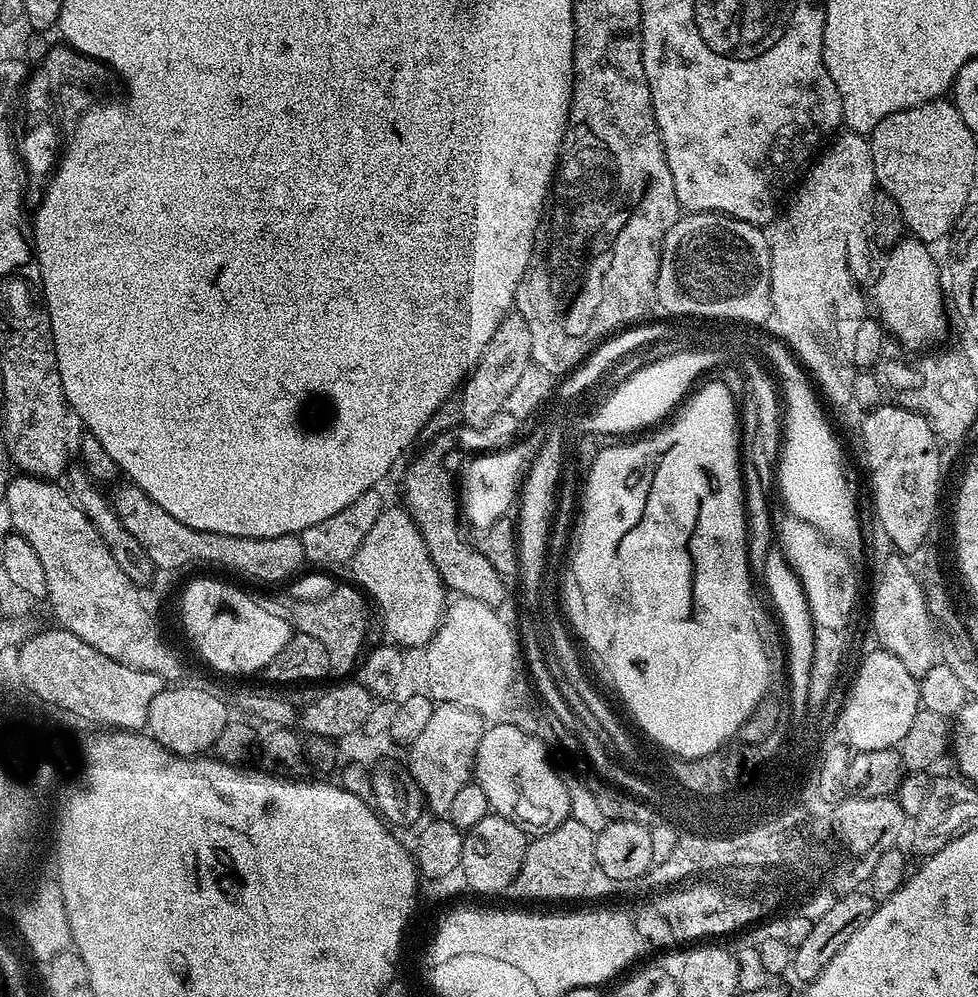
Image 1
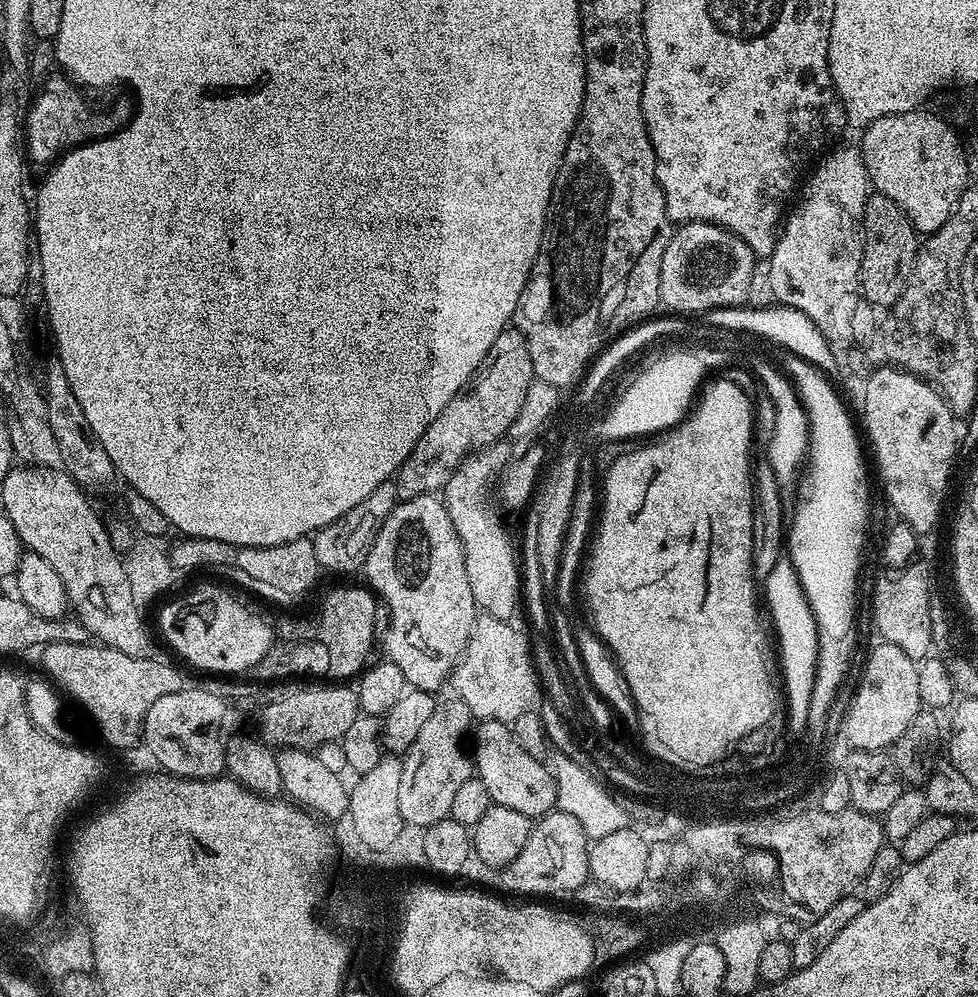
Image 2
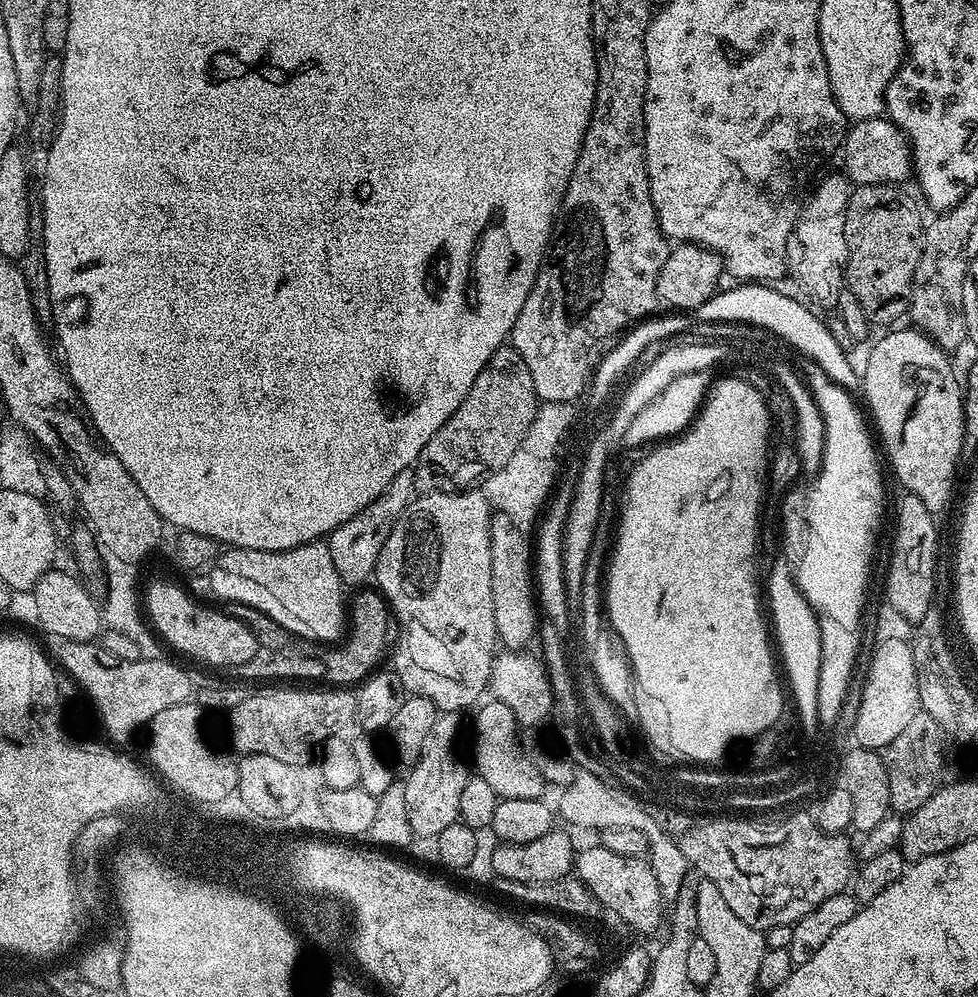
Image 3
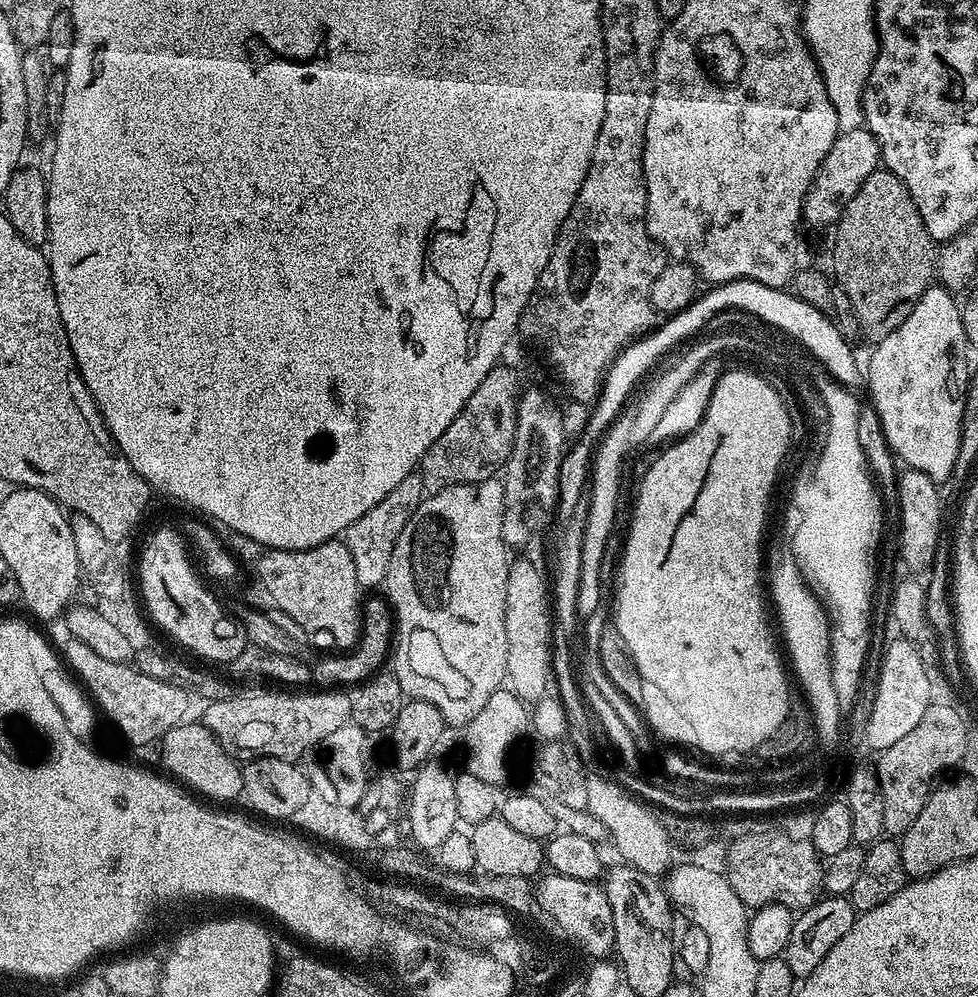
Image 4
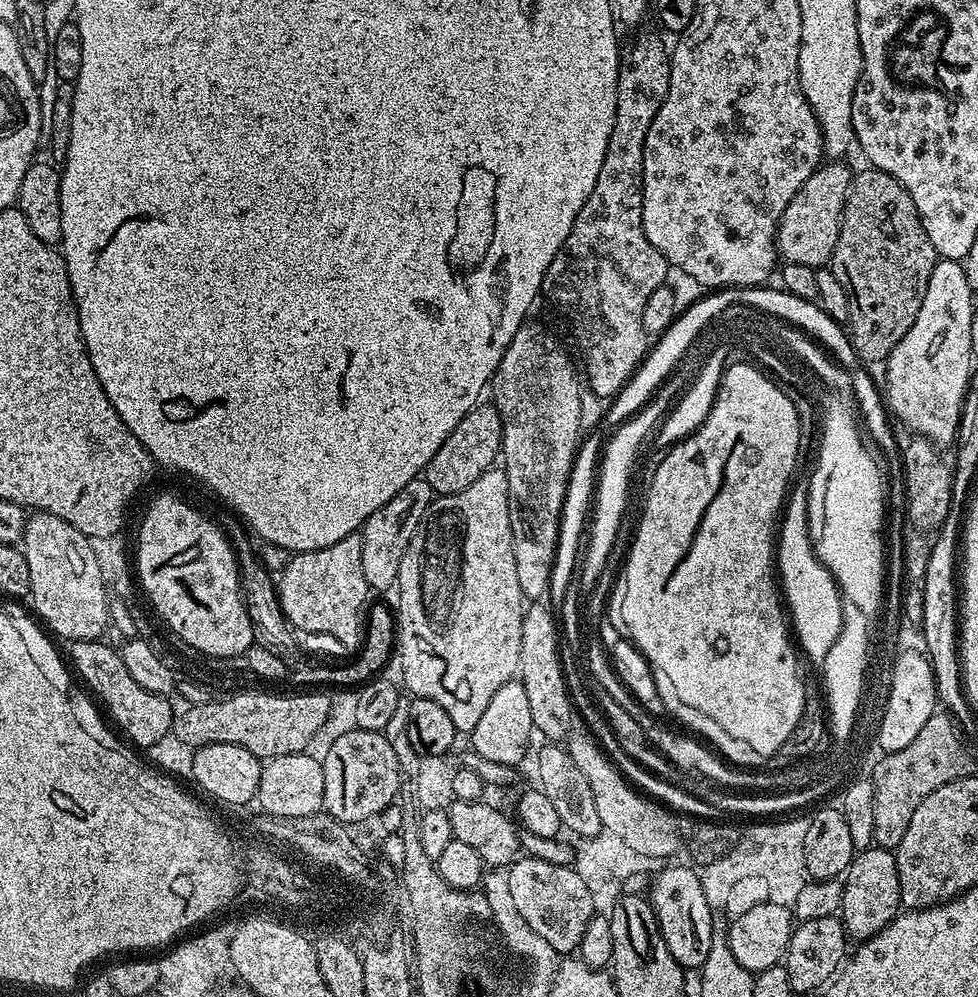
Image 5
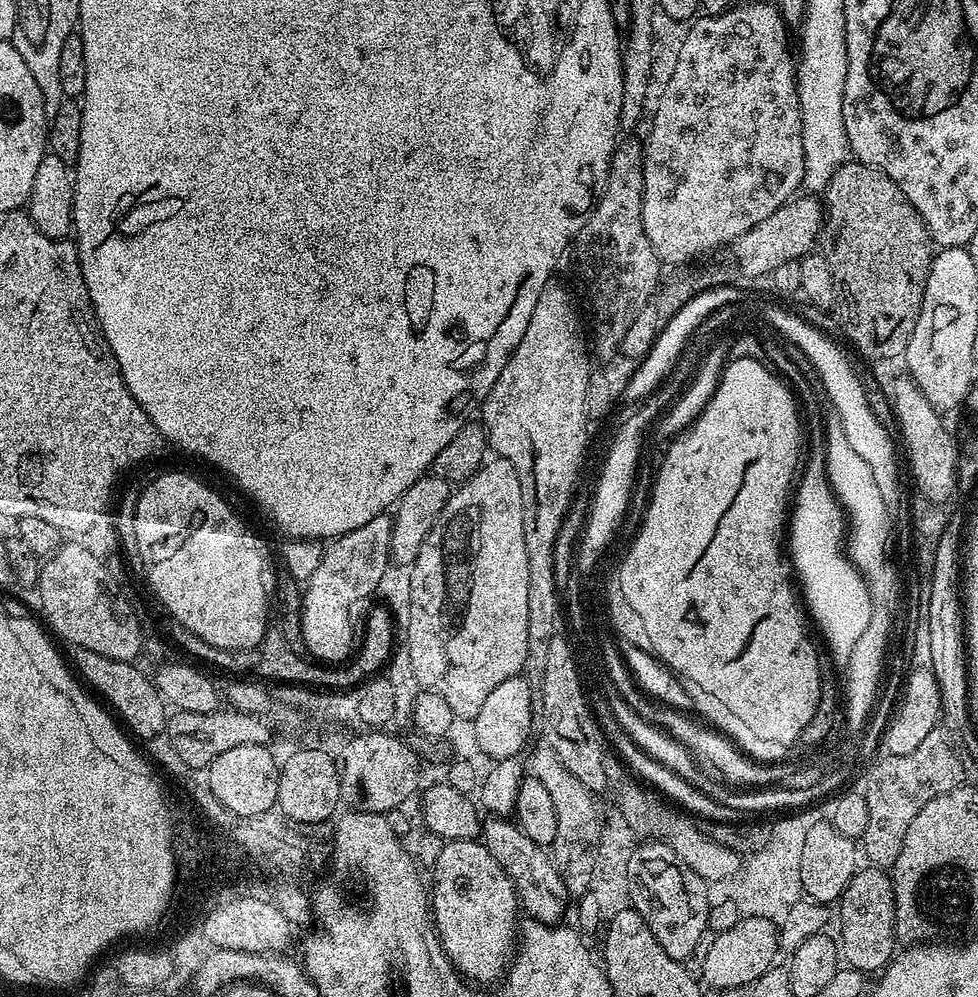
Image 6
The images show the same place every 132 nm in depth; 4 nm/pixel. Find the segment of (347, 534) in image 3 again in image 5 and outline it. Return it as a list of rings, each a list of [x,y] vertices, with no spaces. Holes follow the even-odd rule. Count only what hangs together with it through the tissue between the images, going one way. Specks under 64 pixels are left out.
[[[417,478],[406,482],[386,506],[374,510],[358,535],[362,542],[362,572],[366,574],[366,582],[373,593],[395,589],[398,578],[398,566],[402,566],[402,554],[406,554],[406,546],[410,546],[410,538],[418,530],[424,520],[428,507],[432,505],[434,493],[430,482]]]

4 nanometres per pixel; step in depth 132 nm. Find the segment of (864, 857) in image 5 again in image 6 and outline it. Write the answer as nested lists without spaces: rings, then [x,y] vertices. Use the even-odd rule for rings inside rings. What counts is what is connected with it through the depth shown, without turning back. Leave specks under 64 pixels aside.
[[[861,867],[850,878],[838,901],[840,936],[838,956],[849,969],[865,974],[879,973],[888,967],[898,948],[894,926],[894,886],[892,877],[883,868]]]

